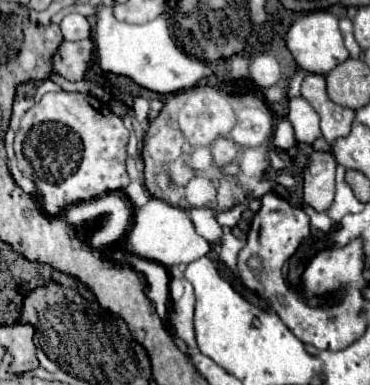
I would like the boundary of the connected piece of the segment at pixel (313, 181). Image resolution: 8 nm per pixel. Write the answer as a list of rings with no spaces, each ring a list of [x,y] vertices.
[[[313,152],[309,166],[303,174],[303,198],[305,204],[315,210],[327,210],[335,194],[335,156],[333,152]]]

